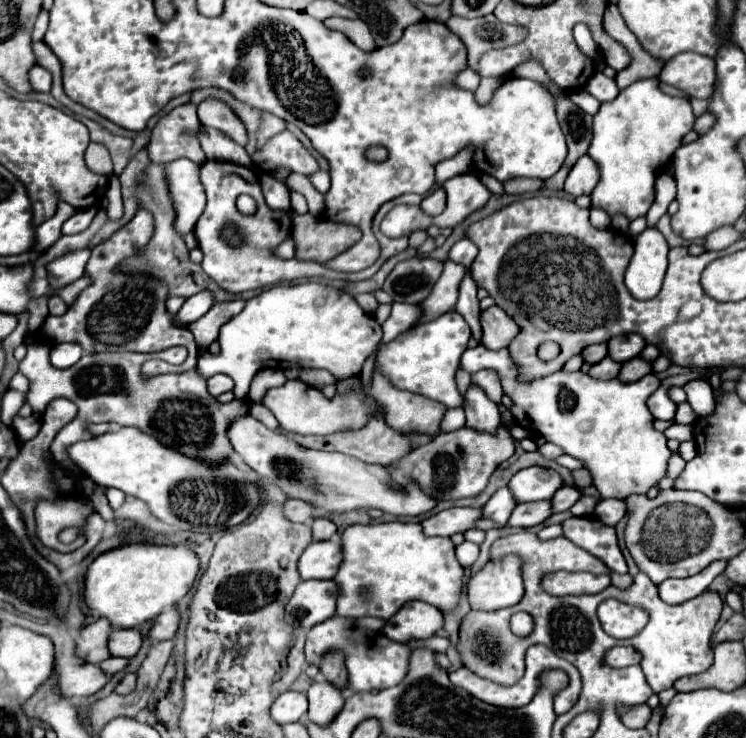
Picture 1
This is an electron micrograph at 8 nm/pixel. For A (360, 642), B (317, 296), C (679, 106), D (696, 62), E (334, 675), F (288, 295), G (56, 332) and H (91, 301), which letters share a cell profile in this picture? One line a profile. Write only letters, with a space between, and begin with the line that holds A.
A
B F
C
D
E
G H

